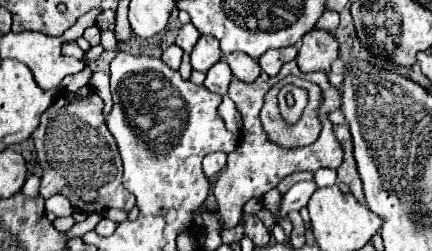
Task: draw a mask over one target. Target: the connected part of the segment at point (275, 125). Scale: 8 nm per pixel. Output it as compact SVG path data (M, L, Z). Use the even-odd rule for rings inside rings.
M289 75L275 84L274 88L270 88L270 92L266 92L266 100L264 100L264 106L260 112L264 130L268 132L270 140L274 140L276 144L282 144L286 148L312 144L320 136L320 130L322 130L320 116L318 116L320 104L322 104L322 90L316 84L310 84L308 80ZM287 84L306 88L310 92L310 102L308 102L308 106L296 126L286 126L278 114L276 96L278 96L278 90Z

